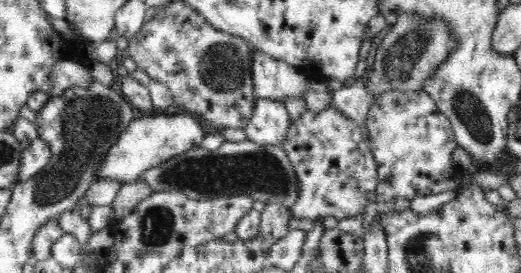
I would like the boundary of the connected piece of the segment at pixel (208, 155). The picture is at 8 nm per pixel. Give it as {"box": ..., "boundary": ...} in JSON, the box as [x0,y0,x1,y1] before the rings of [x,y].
{"box":[136,140,298,210],"boundary":[[[250,140],[224,142],[217,150],[199,147],[182,152],[144,170],[136,181],[148,184],[152,192],[178,190],[194,201],[246,194],[264,204],[274,200],[291,210],[298,198],[298,179],[286,151],[281,147],[258,145]]]}

